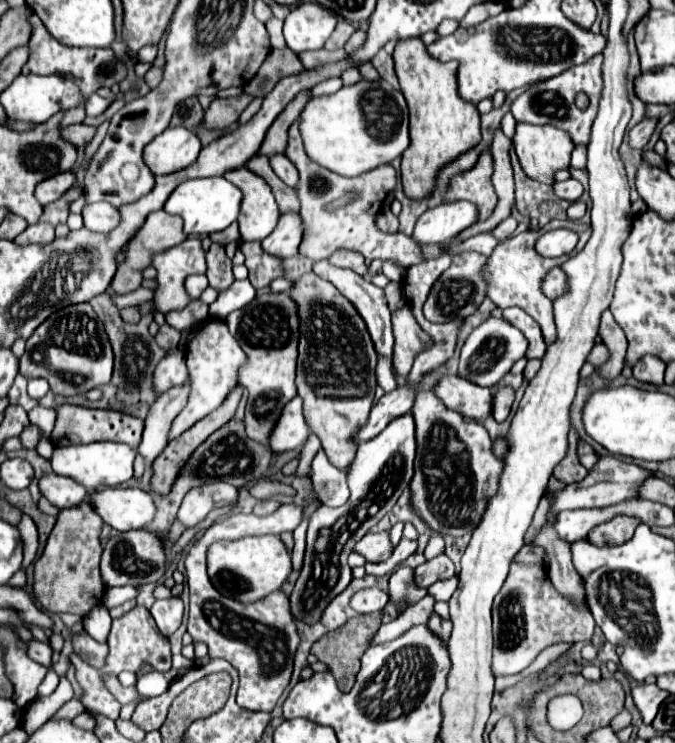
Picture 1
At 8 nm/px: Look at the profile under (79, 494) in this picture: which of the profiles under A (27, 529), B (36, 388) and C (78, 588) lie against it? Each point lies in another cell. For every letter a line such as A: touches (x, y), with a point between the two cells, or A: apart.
A: apart
B: apart
C: touches (74, 505)

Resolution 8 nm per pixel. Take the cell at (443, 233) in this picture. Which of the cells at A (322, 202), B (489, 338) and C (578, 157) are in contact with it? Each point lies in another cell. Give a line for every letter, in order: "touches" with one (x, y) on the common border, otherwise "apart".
A: touches (415, 241)
B: apart
C: apart

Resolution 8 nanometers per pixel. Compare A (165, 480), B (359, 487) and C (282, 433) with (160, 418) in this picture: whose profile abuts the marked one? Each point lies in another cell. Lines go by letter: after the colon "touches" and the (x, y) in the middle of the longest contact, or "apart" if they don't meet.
A: touches (160, 454)
B: apart
C: apart

